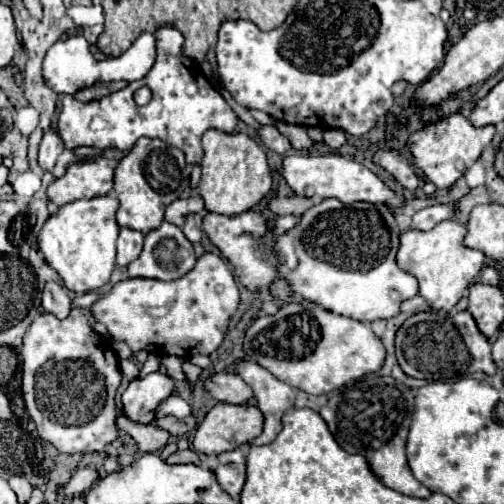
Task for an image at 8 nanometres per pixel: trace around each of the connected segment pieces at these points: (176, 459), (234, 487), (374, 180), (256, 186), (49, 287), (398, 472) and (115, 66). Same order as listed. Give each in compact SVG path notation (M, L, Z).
M192 449L176 451L176 453L174 453L174 455L170 455L166 461L168 461L168 463L194 463L194 465L200 465L198 453L196 453L196 451L192 451Z
M234 449L218 455L218 467L214 471L220 487L238 501L240 491L246 481L246 453L244 449Z
M290 153L284 157L280 173L286 181L286 185L294 191L298 197L318 197L318 199L340 199L342 203L354 203L354 201L368 201L376 205L400 205L400 199L392 189L388 189L370 169L366 169L362 163L354 159L344 159L342 155L302 155L302 153Z
M210 129L202 135L202 147L204 161L198 189L204 199L206 211L220 215L238 215L250 211L270 191L272 177L266 153L246 133L224 133L218 129Z
M48 281L42 291L42 307L44 311L56 315L58 319L66 319L70 313L70 295L68 289L56 281Z
M368 375L360 379L354 385L342 387L334 391L338 395L332 395L328 403L320 409L320 417L326 421L328 429L332 431L336 443L346 451L346 453L358 453L366 457L370 463L372 473L390 489L426 499L432 495L430 489L420 485L408 463L406 463L406 437L408 437L408 427L410 427L410 415L414 409L414 395L410 387L404 383L392 379L392 377L378 377L378 375Z
M142 33L126 53L122 53L120 57L114 57L114 59L106 59L106 61L96 61L90 47L84 43L82 35L70 35L68 39L56 41L48 49L44 63L42 63L42 73L44 73L44 81L48 83L50 89L54 89L56 93L74 95L74 93L88 89L96 83L110 83L110 81L120 81L120 79L140 81L152 69L155 59L156 40L154 35L150 33Z

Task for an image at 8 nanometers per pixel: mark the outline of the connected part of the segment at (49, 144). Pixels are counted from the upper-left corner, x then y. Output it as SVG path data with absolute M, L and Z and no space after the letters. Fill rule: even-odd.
M48 129L42 137L42 143L40 143L40 155L38 155L38 163L40 167L44 167L46 171L52 171L54 169L54 163L58 159L58 155L64 151L64 143L62 139L58 137L56 131Z

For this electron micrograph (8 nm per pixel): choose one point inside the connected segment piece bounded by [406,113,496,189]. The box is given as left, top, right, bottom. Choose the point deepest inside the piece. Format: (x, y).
(445, 150)

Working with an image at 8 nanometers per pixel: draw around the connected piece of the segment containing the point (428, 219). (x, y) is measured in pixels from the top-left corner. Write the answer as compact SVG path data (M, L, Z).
M456 201L438 203L438 205L432 205L432 207L426 207L426 209L418 211L412 217L412 227L420 229L420 231L428 231L444 219L454 219L454 213L456 213Z

